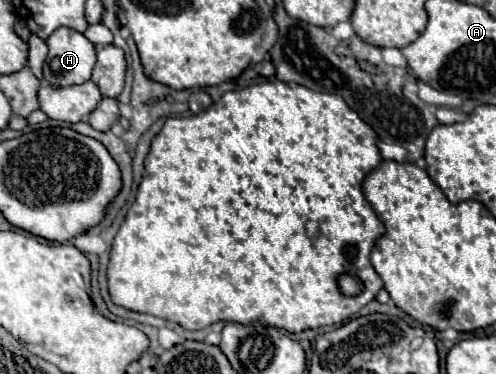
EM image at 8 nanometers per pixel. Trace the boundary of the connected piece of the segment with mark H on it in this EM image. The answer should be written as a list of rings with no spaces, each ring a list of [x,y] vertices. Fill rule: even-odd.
[[[67,27],[57,29],[49,39],[49,55],[43,65],[43,81],[51,87],[79,85],[91,79],[95,65],[93,43]]]

